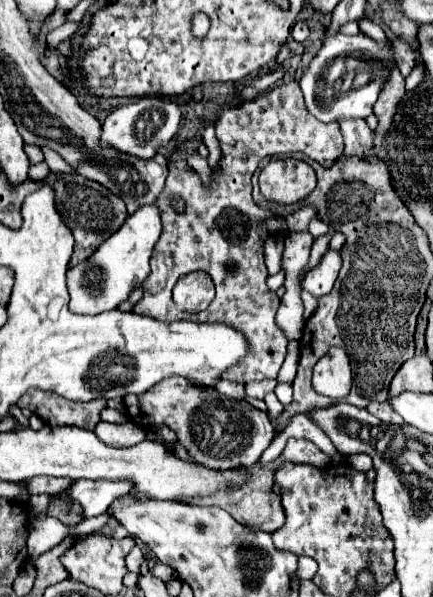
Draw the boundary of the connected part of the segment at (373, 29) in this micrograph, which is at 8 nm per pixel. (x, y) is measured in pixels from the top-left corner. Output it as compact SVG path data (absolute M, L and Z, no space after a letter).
M364 17L364 19L362 19L362 31L364 31L366 35L370 35L370 37L378 37L378 41L382 41L382 37L386 35L386 33L382 31L382 27L380 27L376 21L372 21L370 17Z

